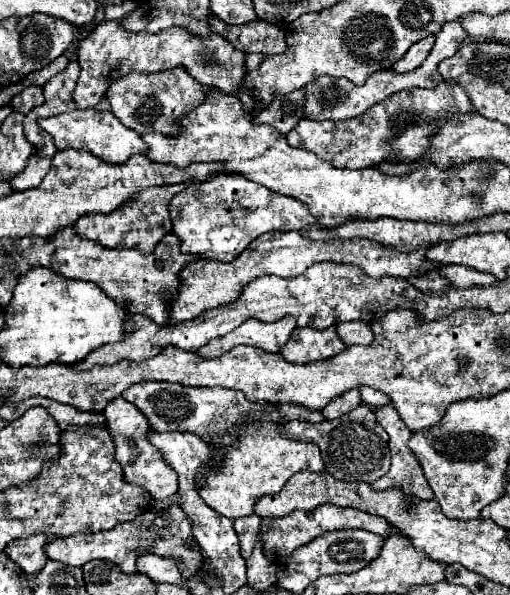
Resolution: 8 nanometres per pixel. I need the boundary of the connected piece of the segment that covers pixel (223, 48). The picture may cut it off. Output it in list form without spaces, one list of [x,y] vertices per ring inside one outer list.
[[[104,20],[94,28],[94,32],[86,40],[80,42],[78,60],[82,66],[82,74],[78,78],[78,84],[72,96],[74,96],[76,108],[82,108],[82,110],[96,106],[104,98],[112,80],[126,76],[130,70],[162,72],[176,66],[186,68],[186,72],[194,76],[194,80],[200,82],[202,86],[218,88],[222,92],[238,96],[244,108],[248,110],[258,108],[254,96],[242,88],[242,80],[246,74],[244,52],[236,50],[220,34],[192,36],[186,28],[168,28],[158,34],[126,32],[124,28],[120,28],[120,20]]]

